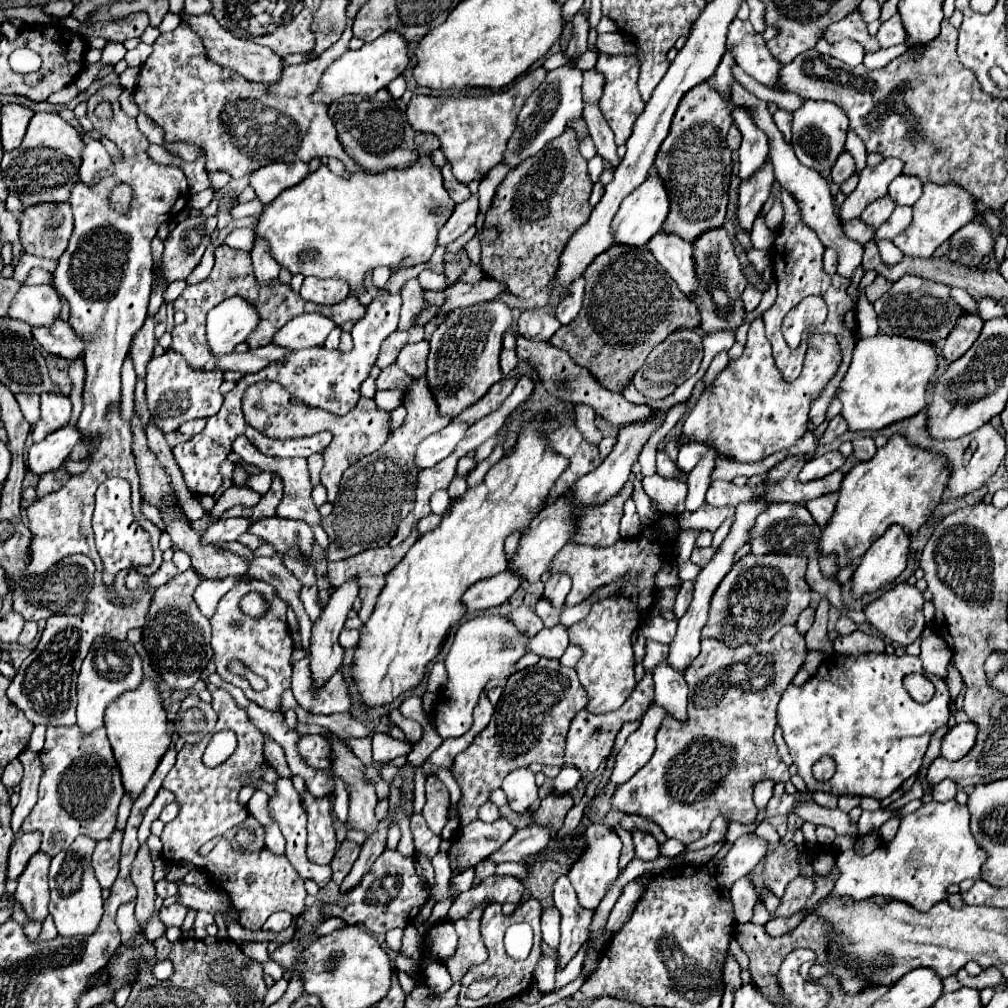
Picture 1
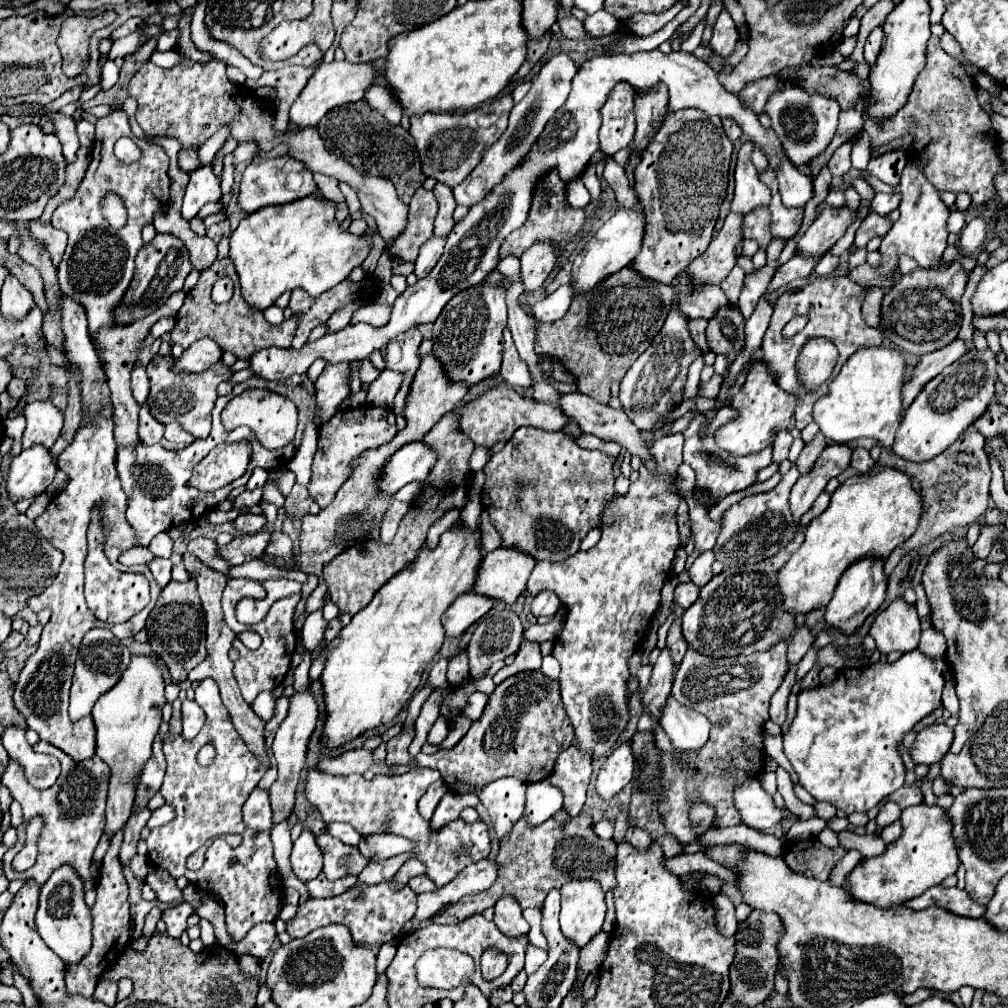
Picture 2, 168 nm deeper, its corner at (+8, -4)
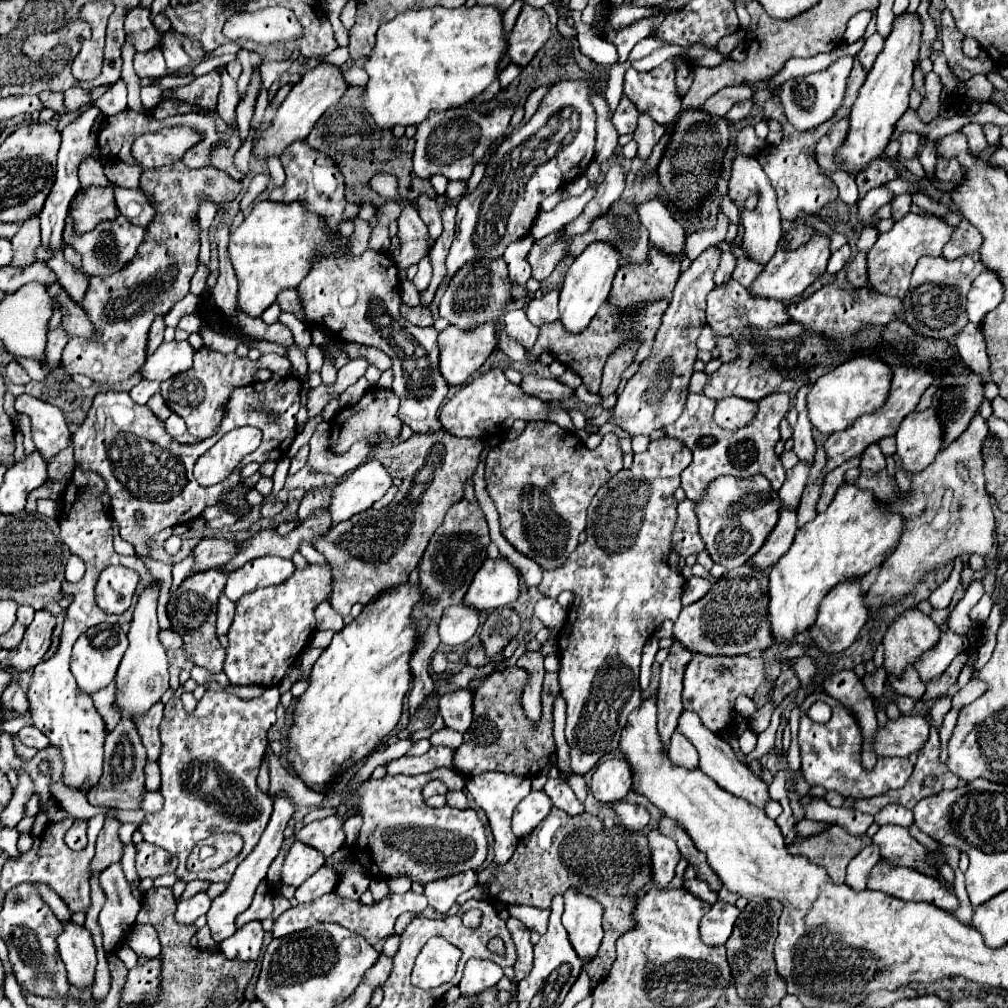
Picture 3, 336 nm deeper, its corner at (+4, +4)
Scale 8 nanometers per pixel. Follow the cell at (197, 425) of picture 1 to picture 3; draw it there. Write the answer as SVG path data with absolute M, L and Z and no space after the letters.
M172 413L172 415L164 421L164 425L166 425L166 431L168 431L172 437L178 437L178 435L184 435L184 433L186 433L186 423L184 423L184 419L178 417L176 413Z

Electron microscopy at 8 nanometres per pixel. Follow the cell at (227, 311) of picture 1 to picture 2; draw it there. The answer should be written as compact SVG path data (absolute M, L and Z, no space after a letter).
M204 337L196 343L192 343L180 357L174 357L172 371L174 373L202 373L216 361L220 361L222 351L216 341Z

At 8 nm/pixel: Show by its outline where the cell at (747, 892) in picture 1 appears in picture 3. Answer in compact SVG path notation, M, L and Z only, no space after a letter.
M718 899L700 923L702 939L708 945L724 945L734 929L734 921L738 919L738 915L740 911L734 905Z

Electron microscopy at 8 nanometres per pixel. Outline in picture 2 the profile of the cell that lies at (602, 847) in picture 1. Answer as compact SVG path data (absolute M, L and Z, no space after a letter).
M572 881L562 889L562 911L560 911L560 927L568 941L572 941L578 949L582 949L592 937L602 931L604 923L604 893L600 883L588 881Z

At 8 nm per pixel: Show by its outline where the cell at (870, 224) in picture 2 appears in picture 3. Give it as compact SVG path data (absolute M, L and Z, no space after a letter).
M896 195L896 199L892 201L892 221L900 221L910 211L910 203L910 195Z

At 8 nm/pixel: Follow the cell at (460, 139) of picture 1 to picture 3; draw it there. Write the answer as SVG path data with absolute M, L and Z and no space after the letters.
M500 105L492 109L490 113L480 113L476 109L458 107L448 109L436 115L428 115L424 123L418 125L416 131L416 149L414 149L414 173L418 177L430 177L430 175L444 175L450 181L454 179L468 179L472 175L472 169L482 157L486 155L488 147L504 135L504 131L510 127L510 119L514 115L512 105Z

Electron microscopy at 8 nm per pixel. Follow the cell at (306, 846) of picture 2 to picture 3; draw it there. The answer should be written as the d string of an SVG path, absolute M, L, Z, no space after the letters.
M294 839L288 857L284 861L282 869L282 883L300 887L310 875L314 875L324 865L324 855L316 851L314 847L308 847L306 843L300 843Z

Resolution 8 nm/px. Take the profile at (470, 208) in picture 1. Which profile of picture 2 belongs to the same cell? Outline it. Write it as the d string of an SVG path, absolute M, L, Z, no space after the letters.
M432 237L428 243L424 243L424 247L420 249L420 255L416 259L416 269L414 269L418 279L424 279L432 271L432 267L440 259L440 251L444 249L444 243L446 243L446 239L436 239L436 237Z

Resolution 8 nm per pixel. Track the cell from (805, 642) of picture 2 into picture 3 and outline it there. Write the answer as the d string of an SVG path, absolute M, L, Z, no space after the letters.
M786 659L786 661L782 663L780 677L776 679L776 689L774 689L774 693L772 693L772 701L778 705L790 691L794 691L794 689L798 689L798 687L800 687L800 681L798 681L798 677L796 677L796 671L794 671L794 667L792 667L792 661Z

